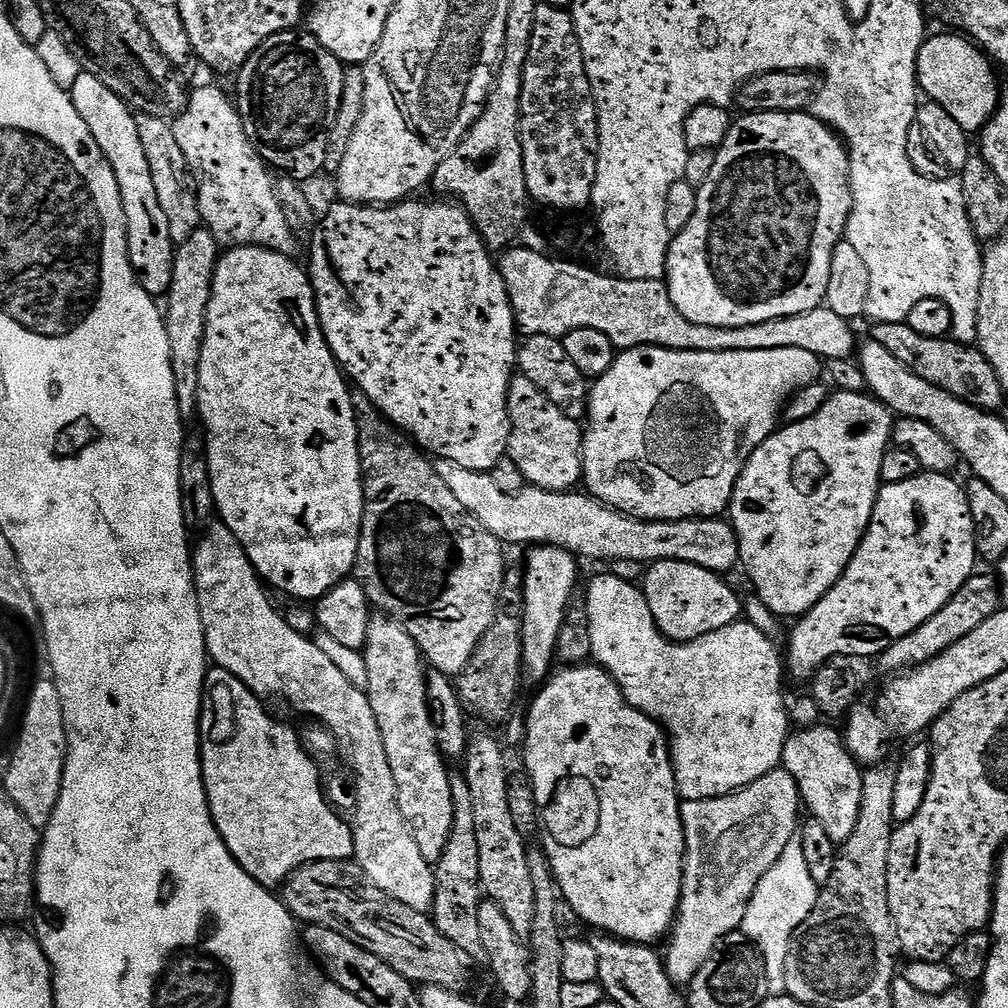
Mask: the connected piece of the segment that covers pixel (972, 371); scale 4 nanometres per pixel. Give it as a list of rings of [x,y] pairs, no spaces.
[[[908,323],[902,324],[876,324],[870,332],[871,339],[876,340],[902,366],[906,366],[918,378],[926,378],[930,386],[938,386],[946,390],[946,394],[954,394],[962,402],[966,402],[975,408],[981,408],[983,412],[999,413],[1004,404],[1006,389],[1002,382],[998,382],[998,374],[994,374],[994,366],[986,362],[986,358],[980,353],[979,347],[970,344],[960,344],[954,339],[943,336],[923,336],[918,334]]]

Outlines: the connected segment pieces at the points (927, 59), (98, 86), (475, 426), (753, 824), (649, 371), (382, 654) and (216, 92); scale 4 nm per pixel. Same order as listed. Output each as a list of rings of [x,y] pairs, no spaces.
[[[929,35],[916,55],[916,79],[921,93],[931,103],[942,106],[958,126],[969,134],[979,133],[992,121],[1000,104],[1002,85],[996,78],[997,69],[988,54],[967,35]]]
[[[81,71],[70,91],[74,110],[90,126],[90,134],[94,134],[94,142],[102,150],[102,154],[110,162],[114,170],[114,178],[118,178],[118,190],[124,207],[126,230],[128,231],[128,257],[136,275],[136,281],[153,298],[167,297],[174,270],[176,248],[170,238],[170,226],[166,222],[166,213],[158,202],[158,194],[154,191],[154,174],[150,174],[148,161],[149,149],[144,149],[144,140],[140,137],[140,128],[136,125],[137,117],[133,109],[124,103],[114,90],[110,90],[94,74]]]
[[[409,198],[387,206],[336,202],[325,216],[323,213],[318,231],[310,240],[312,261],[306,264],[312,289],[316,291],[316,309],[320,315],[320,328],[345,377],[359,391],[364,392],[366,398],[370,398],[370,402],[374,402],[374,406],[389,423],[400,429],[425,453],[433,457],[458,462],[458,466],[466,466],[466,470],[491,473],[492,468],[498,466],[498,462],[507,457],[508,439],[512,429],[508,417],[508,391],[518,368],[516,315],[497,261],[480,236],[480,231],[472,223],[472,217],[468,215],[467,210],[448,198],[416,199],[420,198]]]
[[[778,767],[773,772],[765,772],[749,780],[752,780],[749,784],[747,781],[727,796],[709,800],[685,800],[681,803],[686,863],[680,911],[672,926],[666,951],[668,973],[677,985],[684,986],[692,981],[720,942],[743,925],[748,903],[758,882],[762,882],[766,870],[770,870],[770,866],[782,858],[782,850],[789,848],[797,839],[802,824],[802,801],[792,775],[784,771],[783,767]]]
[[[646,346],[645,348],[625,348],[617,355],[616,361],[610,366],[610,370],[606,370],[606,374],[602,374],[591,385],[588,399],[586,401],[586,409],[588,408],[588,424],[583,429],[584,433],[584,475],[582,477],[583,487],[586,489],[587,495],[593,496],[594,499],[600,500],[603,504],[608,504],[612,508],[625,512],[627,516],[633,516],[639,520],[698,520],[701,518],[720,518],[729,511],[732,495],[734,494],[734,486],[738,482],[740,472],[744,468],[744,462],[750,458],[750,454],[754,454],[754,450],[758,450],[758,446],[762,446],[762,442],[766,442],[766,438],[770,438],[772,433],[776,431],[782,420],[782,413],[786,405],[791,401],[792,397],[800,391],[801,388],[808,388],[811,384],[817,383],[822,376],[822,361],[819,356],[810,354],[810,350],[798,350],[791,348],[790,350],[670,350],[669,348],[659,348],[658,346]]]
[[[383,614],[373,615],[368,641],[362,651],[368,679],[366,695],[382,734],[382,746],[386,746],[390,770],[396,779],[402,818],[408,823],[414,842],[418,842],[422,858],[435,865],[450,838],[454,806],[448,781],[450,768],[438,750],[428,713],[426,657],[402,624]]]
[[[212,84],[198,89],[197,92],[193,91],[189,95],[184,113],[175,117],[170,127],[172,127],[172,136],[176,139],[173,140],[175,147],[180,149],[180,155],[186,158],[189,169],[198,181],[196,202],[203,227],[212,232],[214,238],[224,246],[269,248],[281,252],[283,256],[292,256],[295,253],[298,237],[290,230],[276,193],[276,180],[271,176],[273,173],[262,157],[257,156],[256,148],[246,134],[240,109],[236,107],[233,97],[229,93],[227,96],[222,89],[215,88]]]

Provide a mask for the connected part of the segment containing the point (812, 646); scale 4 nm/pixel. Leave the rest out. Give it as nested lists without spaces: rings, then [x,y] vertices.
[[[921,471],[919,476],[910,478],[906,482],[885,484],[881,487],[880,493],[876,495],[876,505],[872,511],[868,529],[865,530],[862,542],[858,546],[854,558],[846,566],[842,578],[838,578],[836,585],[808,613],[799,617],[797,624],[800,625],[792,632],[792,641],[788,644],[788,652],[786,648],[786,668],[790,673],[791,679],[793,676],[796,680],[811,681],[816,671],[819,670],[820,665],[835,656],[879,657],[891,644],[898,642],[898,638],[906,638],[906,634],[918,630],[918,626],[922,626],[922,622],[926,622],[934,614],[938,614],[938,610],[942,610],[942,606],[946,606],[946,602],[953,600],[958,594],[958,590],[962,590],[964,583],[977,571],[978,557],[976,555],[976,535],[974,534],[972,511],[968,505],[968,494],[962,487],[962,484],[960,488],[959,482],[952,479],[956,478],[943,472]]]

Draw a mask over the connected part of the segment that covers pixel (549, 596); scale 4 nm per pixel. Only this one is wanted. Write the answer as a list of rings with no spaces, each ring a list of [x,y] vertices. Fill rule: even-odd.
[[[536,546],[531,549],[528,561],[522,565],[524,573],[524,625],[522,626],[522,658],[524,659],[523,675],[532,680],[544,682],[549,679],[553,671],[552,662],[557,659],[556,643],[559,630],[562,629],[565,613],[573,603],[572,595],[576,592],[576,564],[577,557],[565,548],[551,546]]]

